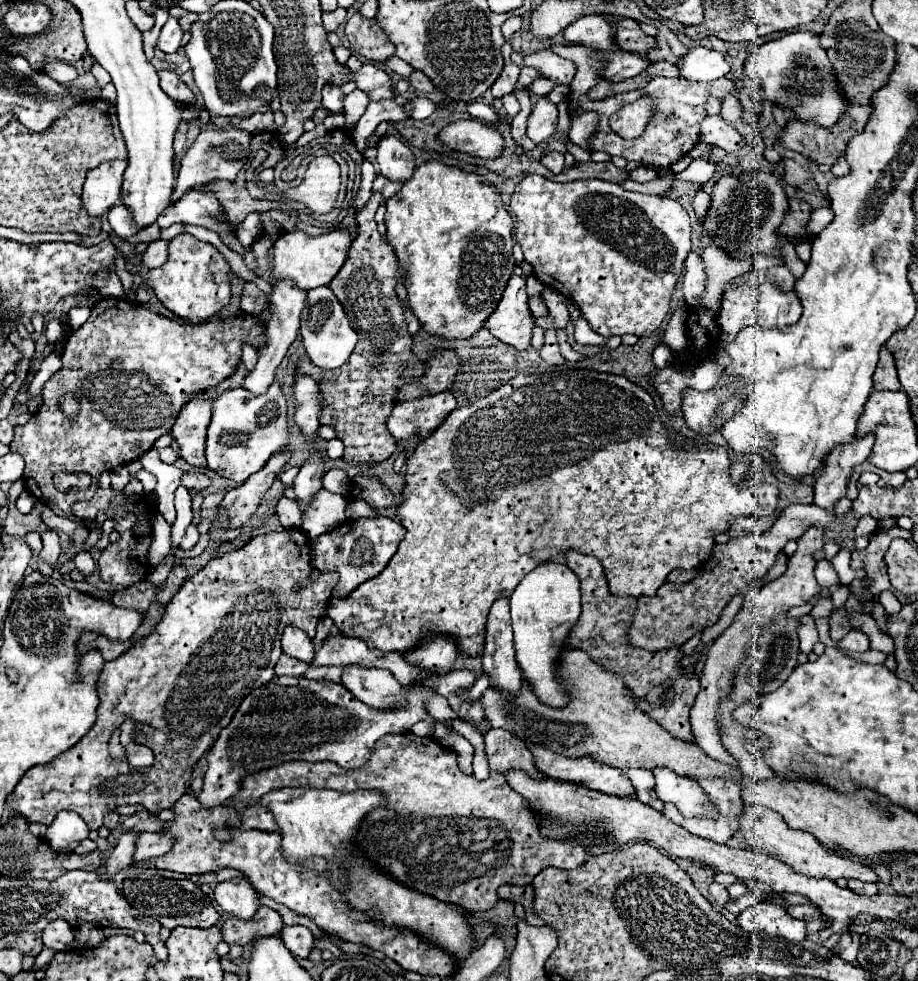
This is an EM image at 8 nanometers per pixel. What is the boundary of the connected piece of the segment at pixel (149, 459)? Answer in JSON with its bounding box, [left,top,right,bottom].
[140,449,188,525]

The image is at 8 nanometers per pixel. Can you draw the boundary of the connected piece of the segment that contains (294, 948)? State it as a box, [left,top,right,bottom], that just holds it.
[280,925,314,959]

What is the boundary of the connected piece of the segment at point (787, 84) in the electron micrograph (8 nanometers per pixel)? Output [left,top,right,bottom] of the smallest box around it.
[746,33,846,127]

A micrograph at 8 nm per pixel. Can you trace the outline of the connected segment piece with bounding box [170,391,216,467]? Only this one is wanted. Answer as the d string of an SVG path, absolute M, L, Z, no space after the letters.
M198 391L192 399L180 409L170 435L178 443L178 453L194 467L206 467L206 431L212 417L212 405L216 397L210 397L206 391Z

